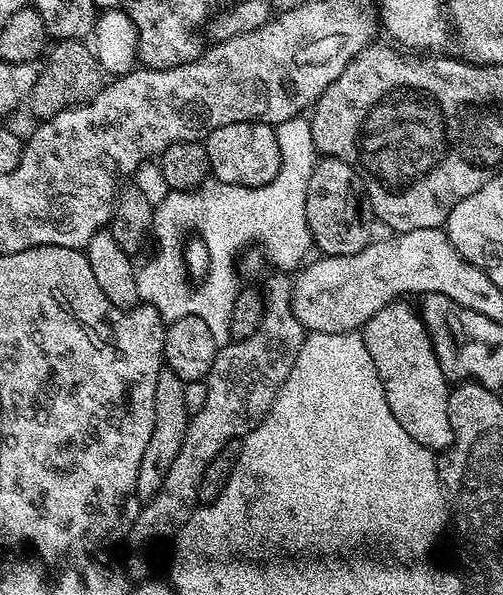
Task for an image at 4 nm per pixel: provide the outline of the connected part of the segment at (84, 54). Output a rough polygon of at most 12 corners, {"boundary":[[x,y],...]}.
{"boundary":[[57,40],[28,98],[35,120],[96,97],[98,56],[83,40]]}

